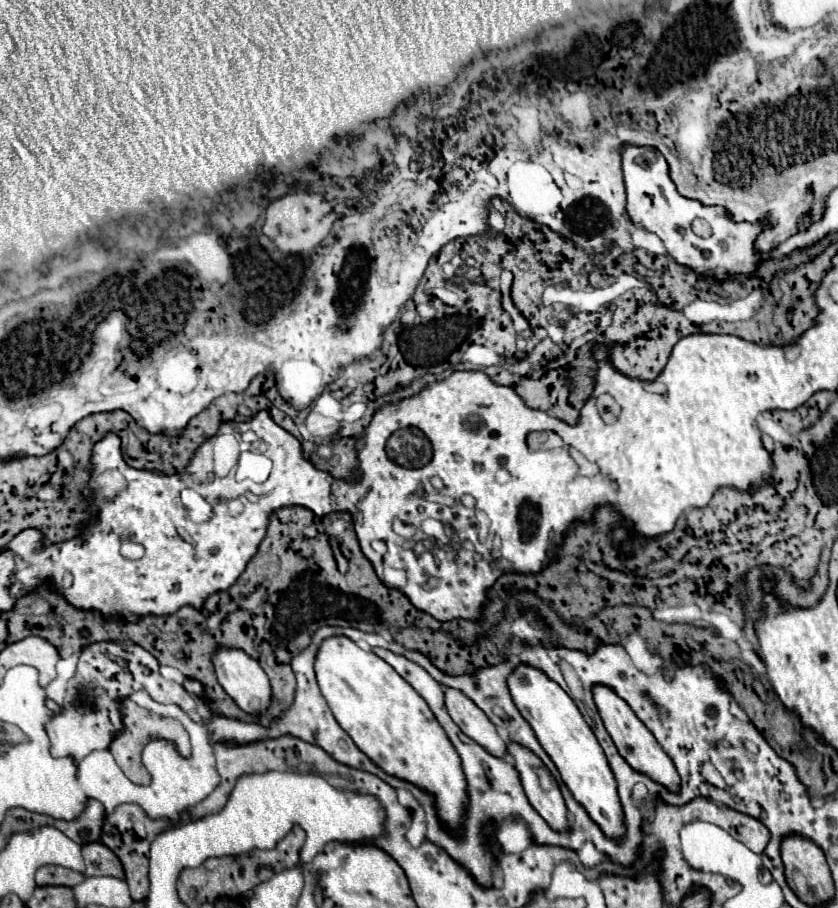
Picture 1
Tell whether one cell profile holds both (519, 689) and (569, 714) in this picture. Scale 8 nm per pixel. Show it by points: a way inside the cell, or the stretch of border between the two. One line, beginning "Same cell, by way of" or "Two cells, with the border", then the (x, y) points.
Same cell, by way of (545, 707)

